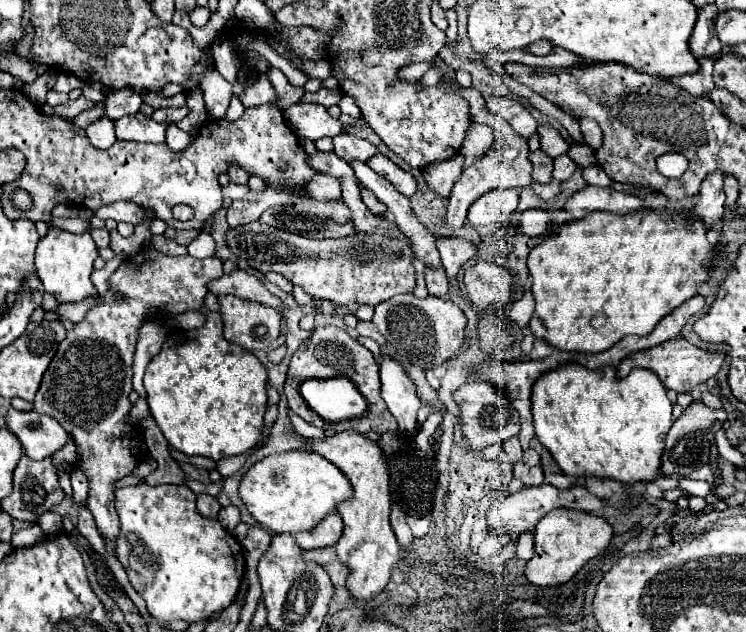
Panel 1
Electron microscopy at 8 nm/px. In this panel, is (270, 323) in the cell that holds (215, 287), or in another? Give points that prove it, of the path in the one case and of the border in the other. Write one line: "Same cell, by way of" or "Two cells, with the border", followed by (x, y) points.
Two cells, with the border (217, 296), (225, 294), (234, 295), (234, 297), (255, 301), (275, 309), (282, 315)

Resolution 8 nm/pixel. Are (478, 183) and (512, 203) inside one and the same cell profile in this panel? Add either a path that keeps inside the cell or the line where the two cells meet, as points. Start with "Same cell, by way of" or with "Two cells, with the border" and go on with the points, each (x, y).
Two cells, with the border (467, 223), (470, 205), (478, 197), (484, 195), (484, 193), (499, 188), (520, 189)

